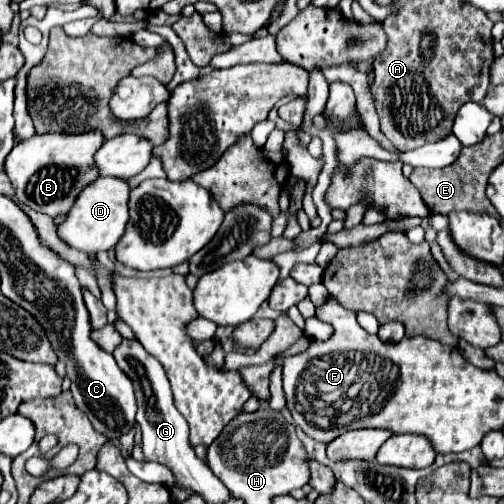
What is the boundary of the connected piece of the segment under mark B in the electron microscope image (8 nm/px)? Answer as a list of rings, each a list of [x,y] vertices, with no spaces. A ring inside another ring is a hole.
[[[100,130],[84,134],[34,134],[12,148],[6,158],[6,174],[16,188],[18,198],[32,210],[52,218],[68,214],[80,192],[100,176],[94,154],[100,150],[102,142],[104,136]]]

